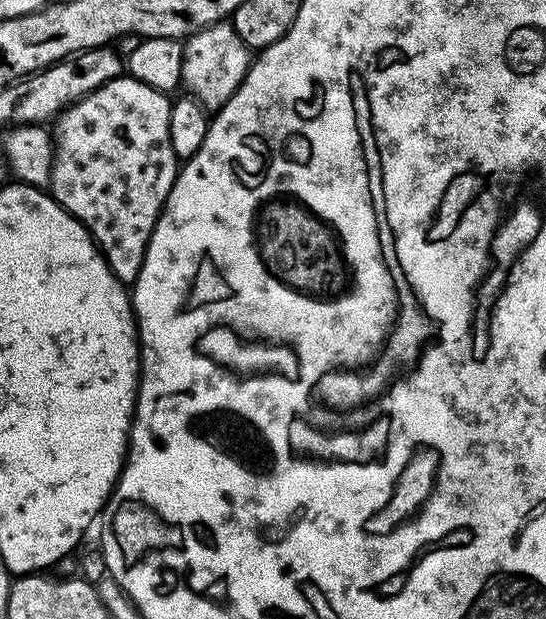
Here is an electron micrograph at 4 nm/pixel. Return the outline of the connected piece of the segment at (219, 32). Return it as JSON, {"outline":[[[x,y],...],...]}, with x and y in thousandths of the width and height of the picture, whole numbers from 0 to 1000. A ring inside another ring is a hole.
{"outline":[[[429,40],[385,42],[341,63],[335,78],[333,137],[344,139],[348,150],[372,166],[381,179],[399,179],[434,149],[445,134],[452,111],[460,108],[463,87],[445,68]]]}

